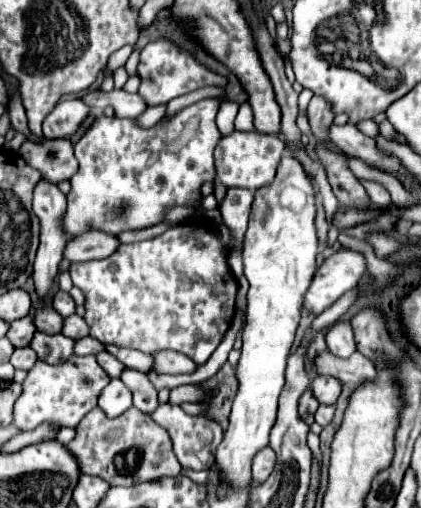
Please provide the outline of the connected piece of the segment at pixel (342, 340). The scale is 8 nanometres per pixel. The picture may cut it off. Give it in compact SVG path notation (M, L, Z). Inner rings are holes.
M337 321L335 325L331 325L325 333L325 341L329 351L337 357L349 357L355 351L353 331L349 321Z

